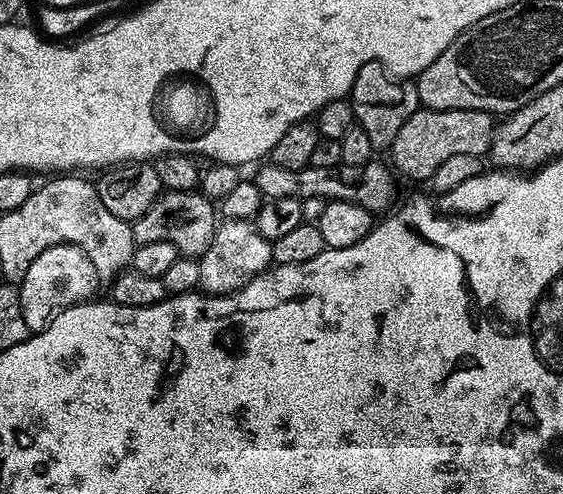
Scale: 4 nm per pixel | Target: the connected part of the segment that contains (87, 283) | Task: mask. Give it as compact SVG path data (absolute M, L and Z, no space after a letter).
M63 243L43 250L18 285L22 315L29 332L42 332L60 311L93 300L99 285L102 285L102 280L93 262L77 246Z

